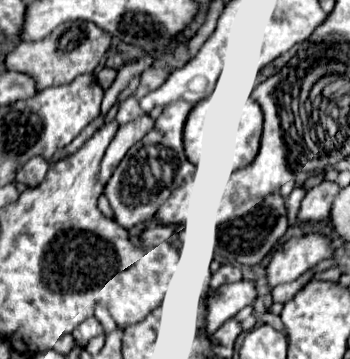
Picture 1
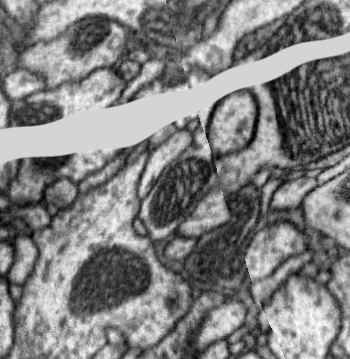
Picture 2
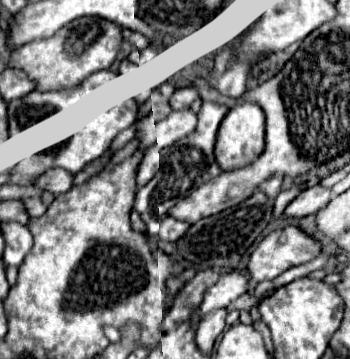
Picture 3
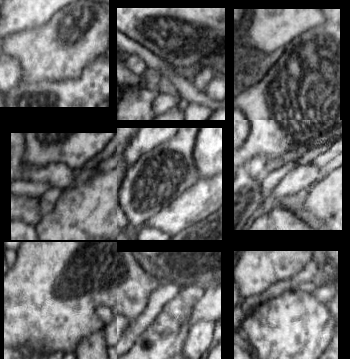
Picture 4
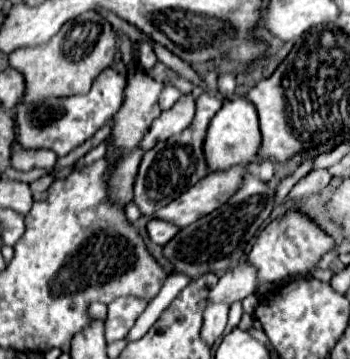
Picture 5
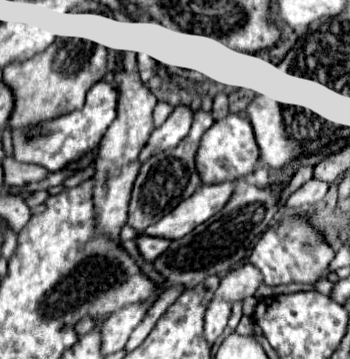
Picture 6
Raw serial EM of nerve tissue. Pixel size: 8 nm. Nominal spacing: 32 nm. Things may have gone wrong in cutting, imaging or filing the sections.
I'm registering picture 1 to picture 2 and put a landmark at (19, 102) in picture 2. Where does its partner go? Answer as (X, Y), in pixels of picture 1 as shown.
(5, 109)

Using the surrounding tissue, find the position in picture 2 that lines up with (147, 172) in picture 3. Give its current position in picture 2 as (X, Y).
(149, 179)

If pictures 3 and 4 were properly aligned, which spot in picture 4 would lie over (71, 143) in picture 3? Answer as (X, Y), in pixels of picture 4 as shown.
(75, 137)

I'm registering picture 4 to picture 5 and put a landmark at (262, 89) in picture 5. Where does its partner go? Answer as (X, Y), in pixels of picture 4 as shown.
(252, 98)

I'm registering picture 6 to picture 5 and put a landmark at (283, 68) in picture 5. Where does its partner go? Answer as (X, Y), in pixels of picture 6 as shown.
(288, 57)

